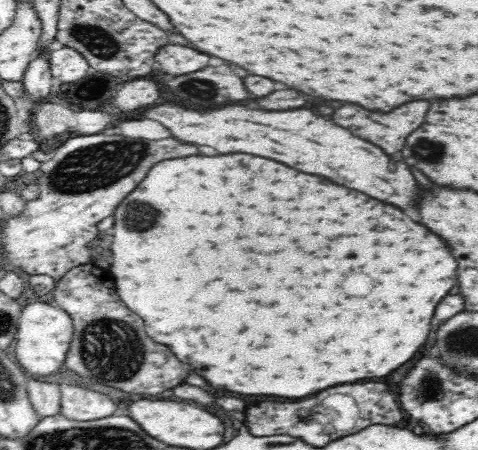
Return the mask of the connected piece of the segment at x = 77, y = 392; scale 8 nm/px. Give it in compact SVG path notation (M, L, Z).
M60 384L61 409L66 418L73 421L93 421L112 416L116 402L112 402L106 394L84 390L78 386Z

